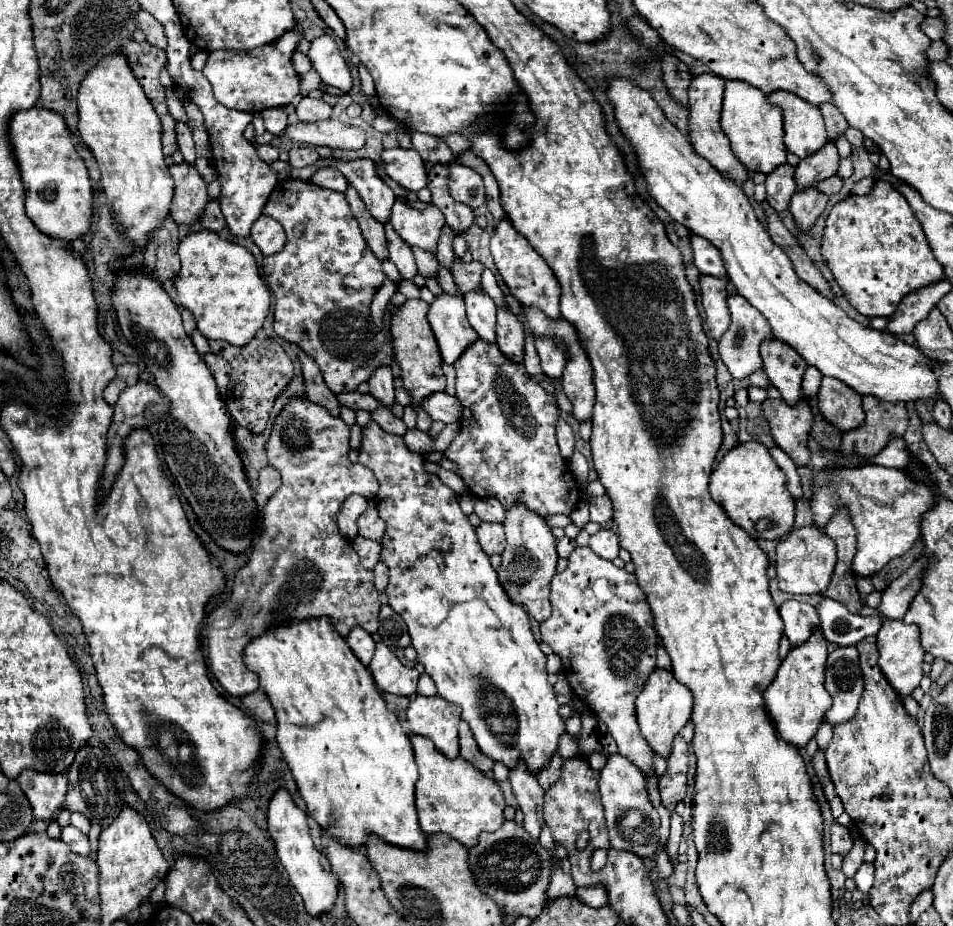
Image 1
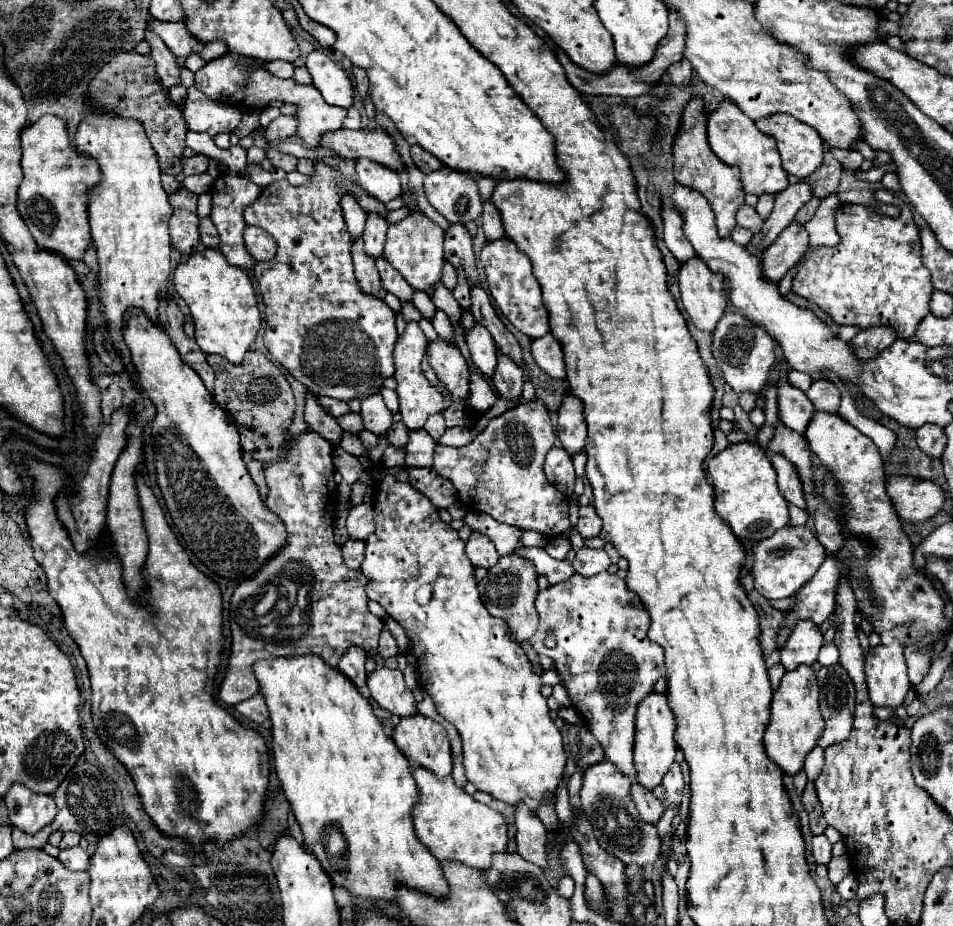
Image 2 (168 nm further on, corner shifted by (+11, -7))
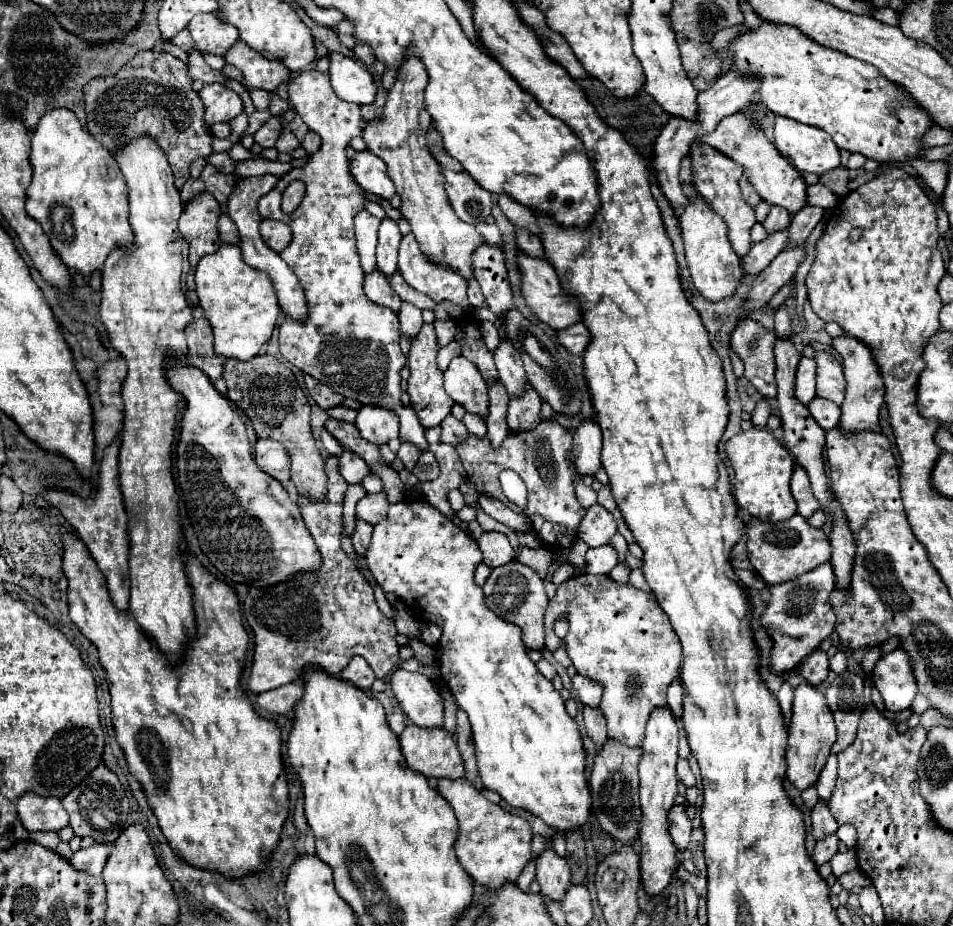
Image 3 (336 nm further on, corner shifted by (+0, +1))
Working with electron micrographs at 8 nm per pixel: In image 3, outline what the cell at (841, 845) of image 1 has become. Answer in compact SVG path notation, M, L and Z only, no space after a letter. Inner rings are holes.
M830 834L830 836L826 836L826 838L822 838L822 840L818 840L816 842L816 850L814 850L814 854L812 854L812 860L820 866L820 864L824 864L824 862L830 862L830 858L838 852L838 836L836 834Z

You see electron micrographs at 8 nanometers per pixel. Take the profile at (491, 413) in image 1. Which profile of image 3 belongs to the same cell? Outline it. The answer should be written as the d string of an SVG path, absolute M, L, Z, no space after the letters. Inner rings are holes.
M540 420L538 426L532 430L520 430L520 432L508 432L500 448L496 450L488 436L478 438L474 434L466 436L462 444L454 446L462 466L466 470L466 480L476 488L478 494L488 494L500 502L504 502L514 512L522 512L532 520L534 532L548 544L548 548L570 548L576 540L578 524L584 518L586 510L576 498L574 492L574 470L570 468L566 460L566 452L572 448L572 434L562 428L556 420ZM502 470L514 470L526 484L528 490L528 502L524 508L510 502L500 486L500 472Z

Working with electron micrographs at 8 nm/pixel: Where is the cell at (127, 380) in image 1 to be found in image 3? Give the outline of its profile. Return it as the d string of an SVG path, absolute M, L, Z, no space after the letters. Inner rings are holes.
M118 360L118 362L110 362L102 368L98 368L98 394L104 406L116 406L116 408L124 408L122 404L122 382L126 378L126 362Z

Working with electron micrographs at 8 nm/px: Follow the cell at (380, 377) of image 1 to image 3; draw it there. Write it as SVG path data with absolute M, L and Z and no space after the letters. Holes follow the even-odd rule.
M362 406L356 418L356 426L372 444L386 444L392 438L398 438L398 414L378 406Z

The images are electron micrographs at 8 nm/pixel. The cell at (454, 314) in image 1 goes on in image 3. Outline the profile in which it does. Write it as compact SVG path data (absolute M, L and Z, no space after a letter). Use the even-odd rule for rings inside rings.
M462 356L452 358L448 370L444 372L444 388L456 404L466 408L466 412L476 412L482 416L488 414L486 382L470 360Z

